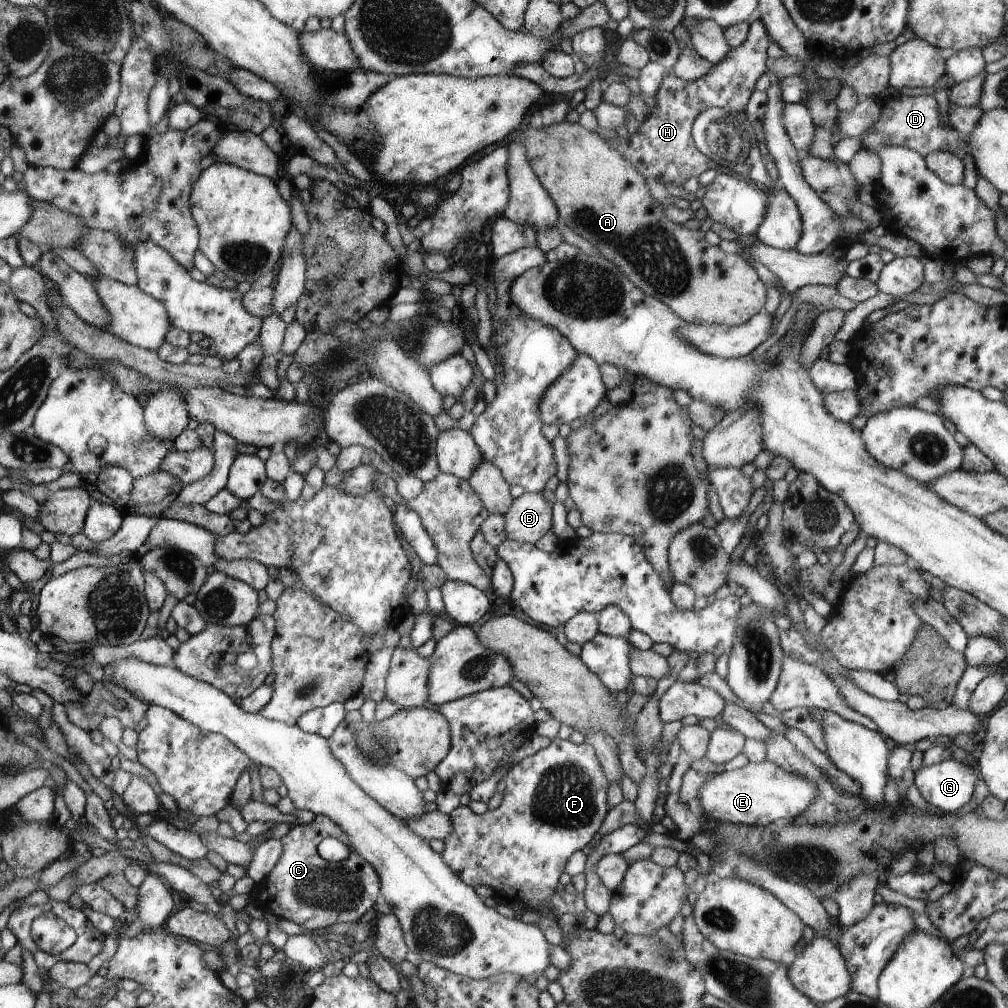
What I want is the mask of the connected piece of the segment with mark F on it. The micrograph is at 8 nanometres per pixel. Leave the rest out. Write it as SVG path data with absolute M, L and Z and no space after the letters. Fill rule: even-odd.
M561 735L551 740L550 746L539 750L536 754L524 758L522 762L519 762L512 767L503 780L506 782L506 790L504 790L504 798L502 798L502 804L496 808L496 810L487 810L484 814L474 814L469 807L458 806L448 816L452 820L452 834L444 838L444 850L440 853L443 857L444 862L448 864L448 868L452 869L452 872L456 873L456 876L460 877L460 880L464 881L464 884L472 884L474 888L476 886L486 885L494 891L495 896L502 898L508 902L518 902L520 905L526 907L532 912L541 913L543 916L552 913L552 900L550 896L554 894L556 886L558 886L558 878L562 874L562 868L566 866L568 858L576 852L576 850L583 850L584 846L590 844L590 840L596 836L596 832L603 827L604 820L607 819L608 807L607 792L609 781L607 780L606 774L602 769L599 761L598 751L584 741L583 744L572 744L569 740L564 739Z

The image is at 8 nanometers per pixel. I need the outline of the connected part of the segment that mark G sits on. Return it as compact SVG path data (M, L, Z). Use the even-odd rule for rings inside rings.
M944 760L933 766L918 766L915 784L922 798L936 809L955 813L968 803L978 780L967 761Z

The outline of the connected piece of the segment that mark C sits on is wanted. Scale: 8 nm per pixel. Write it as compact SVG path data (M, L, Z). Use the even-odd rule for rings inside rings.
M316 815L310 824L292 826L280 841L284 845L276 866L258 886L252 888L250 897L258 915L287 919L307 930L332 926L334 922L359 922L358 918L374 906L380 896L380 874L364 856L356 854L350 838L334 820ZM325 838L336 838L350 847L350 856L340 862L324 860L317 847Z

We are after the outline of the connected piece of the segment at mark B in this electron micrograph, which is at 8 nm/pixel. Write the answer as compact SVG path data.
M525 492L512 500L503 515L508 540L535 545L552 528L552 506L540 492Z

